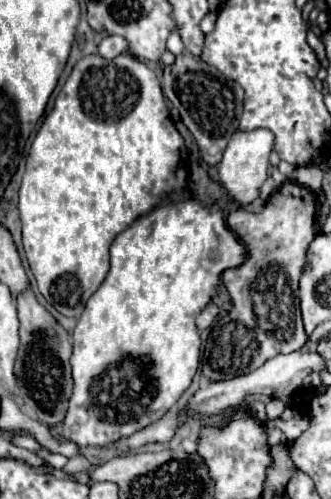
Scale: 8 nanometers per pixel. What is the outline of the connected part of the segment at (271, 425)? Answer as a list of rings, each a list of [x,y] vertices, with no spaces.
[[[297,415],[297,417],[293,417],[293,419],[289,419],[289,421],[281,421],[281,419],[277,419],[275,421],[266,422],[265,429],[267,434],[269,434],[273,429],[279,428],[283,431],[283,435],[285,435],[285,439],[287,441],[295,441],[307,427],[309,427],[309,417],[307,415]]]

